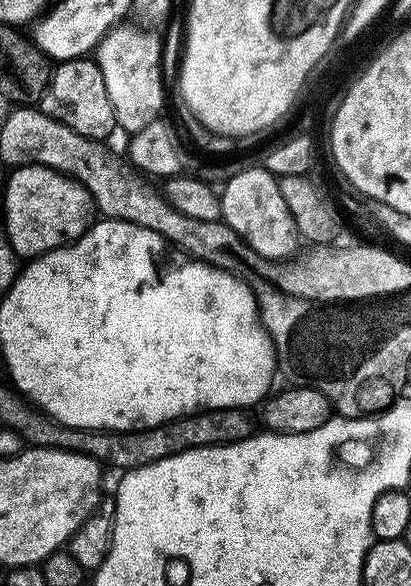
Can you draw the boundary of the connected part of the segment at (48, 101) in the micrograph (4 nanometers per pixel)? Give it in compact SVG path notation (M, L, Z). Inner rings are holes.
M87 56L58 63L41 99L41 109L50 118L57 119L86 138L110 139L111 129L117 126L115 109L105 88L105 71L98 61Z

